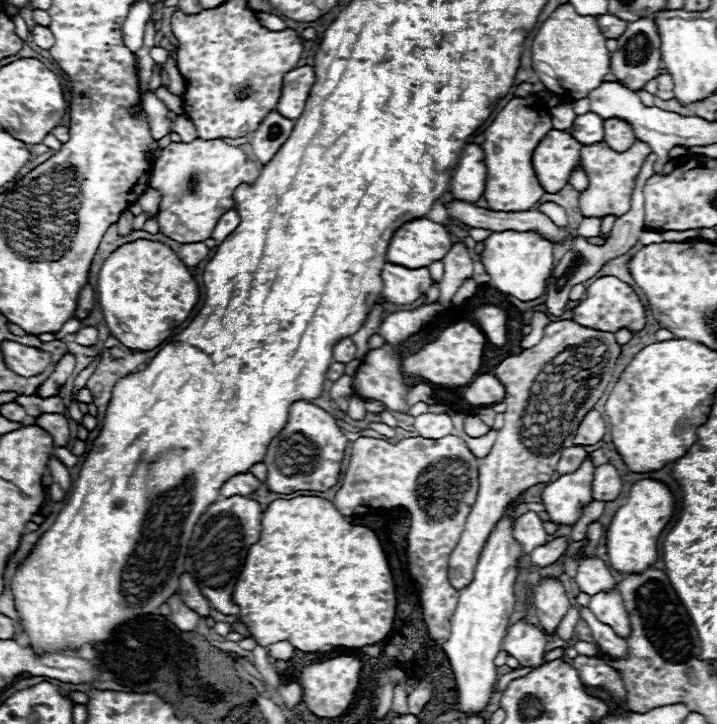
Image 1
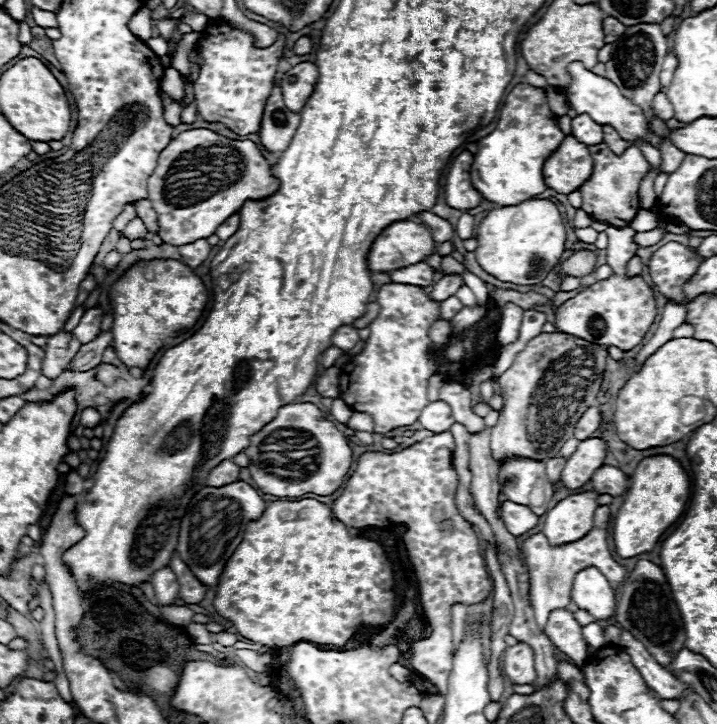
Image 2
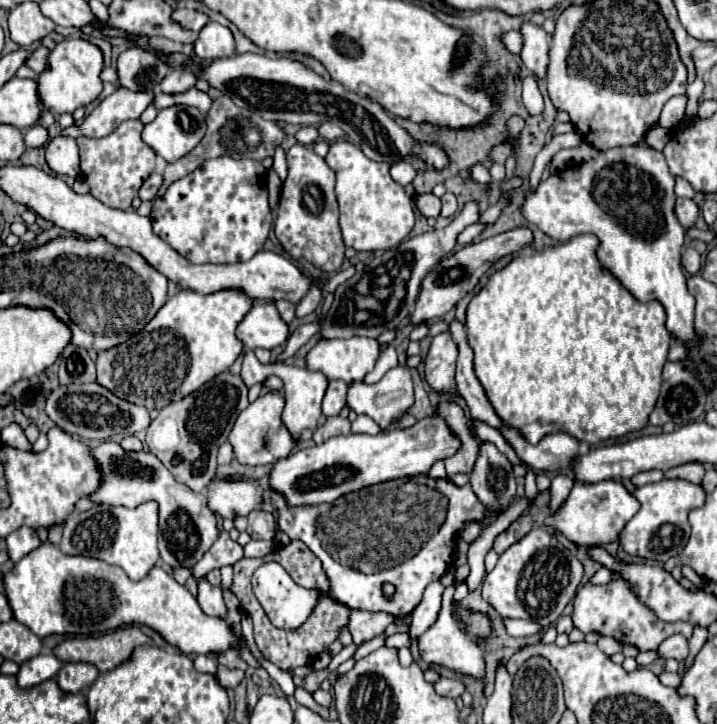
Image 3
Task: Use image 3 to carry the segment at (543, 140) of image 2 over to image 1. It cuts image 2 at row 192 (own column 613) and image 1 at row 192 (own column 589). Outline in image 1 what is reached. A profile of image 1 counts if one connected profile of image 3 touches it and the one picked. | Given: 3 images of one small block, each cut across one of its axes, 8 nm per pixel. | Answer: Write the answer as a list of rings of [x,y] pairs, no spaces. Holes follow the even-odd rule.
[[[538,96],[512,98],[506,108],[494,118],[494,122],[484,132],[484,154],[486,154],[486,190],[484,198],[488,208],[494,212],[524,212],[534,208],[544,188],[540,186],[536,172],[532,170],[532,152],[538,142],[552,130],[552,120],[548,108],[538,100]]]

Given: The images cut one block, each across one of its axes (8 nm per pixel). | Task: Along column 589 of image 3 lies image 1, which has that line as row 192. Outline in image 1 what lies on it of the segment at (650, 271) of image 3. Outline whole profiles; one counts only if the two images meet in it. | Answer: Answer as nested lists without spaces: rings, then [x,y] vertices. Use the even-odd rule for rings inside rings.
[[[196,138],[188,144],[166,146],[150,176],[152,188],[158,188],[162,194],[158,212],[160,230],[180,244],[210,238],[220,216],[234,208],[234,190],[244,182],[256,180],[258,174],[260,168],[256,162],[248,160],[242,148],[230,146],[224,140]]]

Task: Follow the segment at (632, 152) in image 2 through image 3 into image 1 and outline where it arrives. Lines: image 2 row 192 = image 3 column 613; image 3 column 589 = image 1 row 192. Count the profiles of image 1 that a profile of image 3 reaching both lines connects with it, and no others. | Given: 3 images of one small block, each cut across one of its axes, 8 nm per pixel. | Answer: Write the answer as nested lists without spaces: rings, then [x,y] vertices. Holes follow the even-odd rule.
[[[598,142],[592,146],[582,146],[580,156],[582,156],[582,164],[588,172],[590,184],[580,194],[580,200],[578,200],[580,212],[584,216],[608,216],[608,214],[622,216],[622,214],[626,214],[630,210],[630,202],[632,202],[634,180],[650,152],[652,152],[650,146],[642,146],[642,148],[632,146],[626,152],[614,152],[604,142]]]

